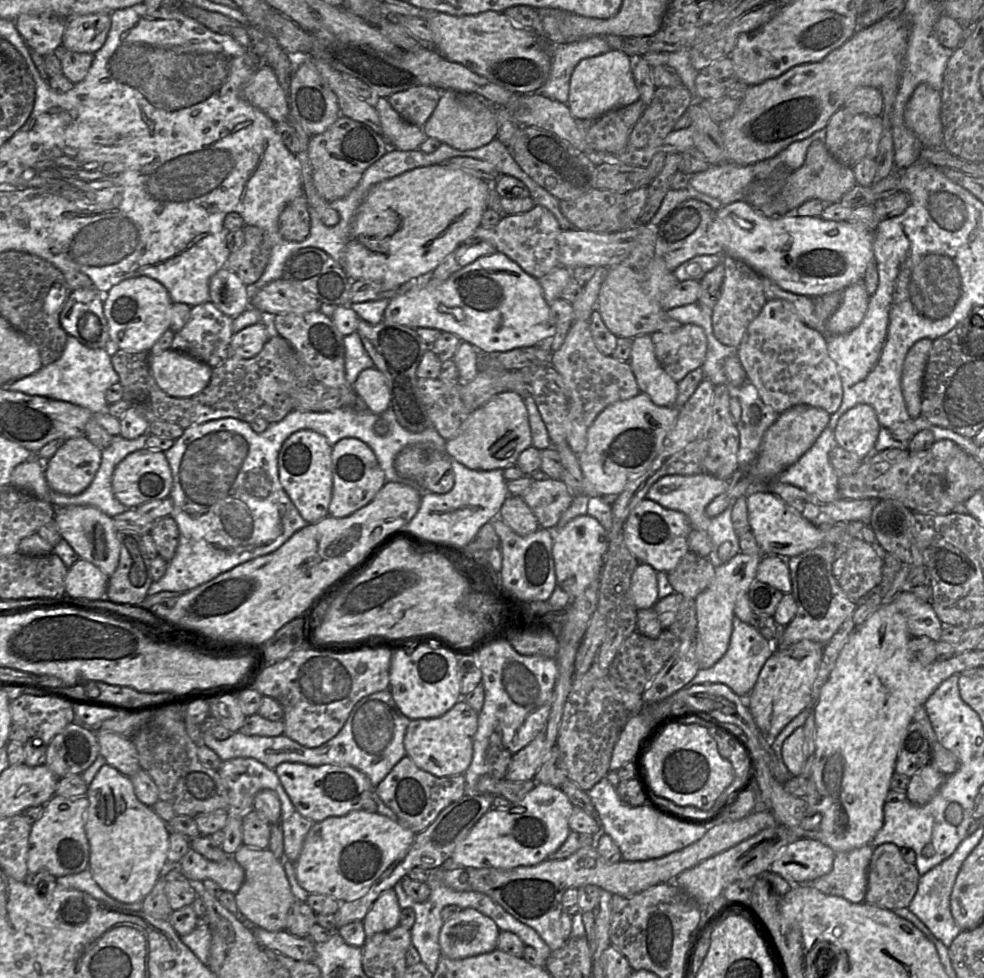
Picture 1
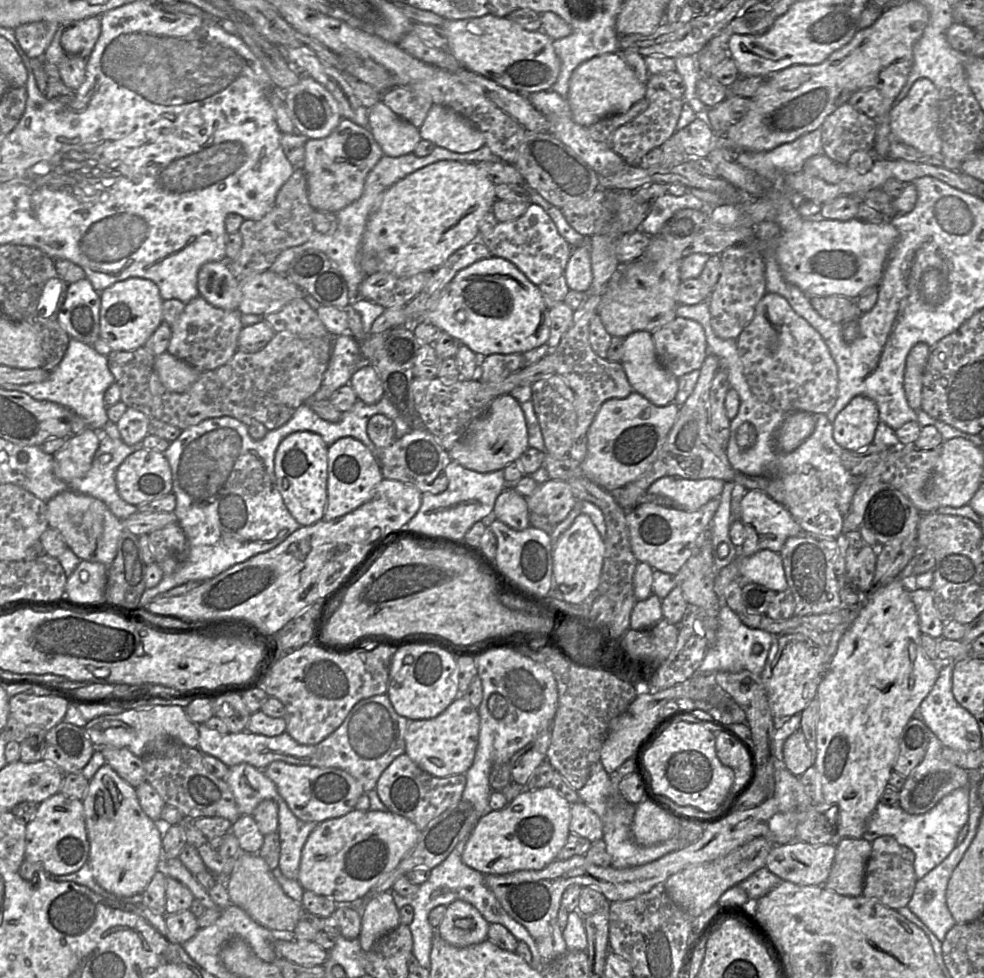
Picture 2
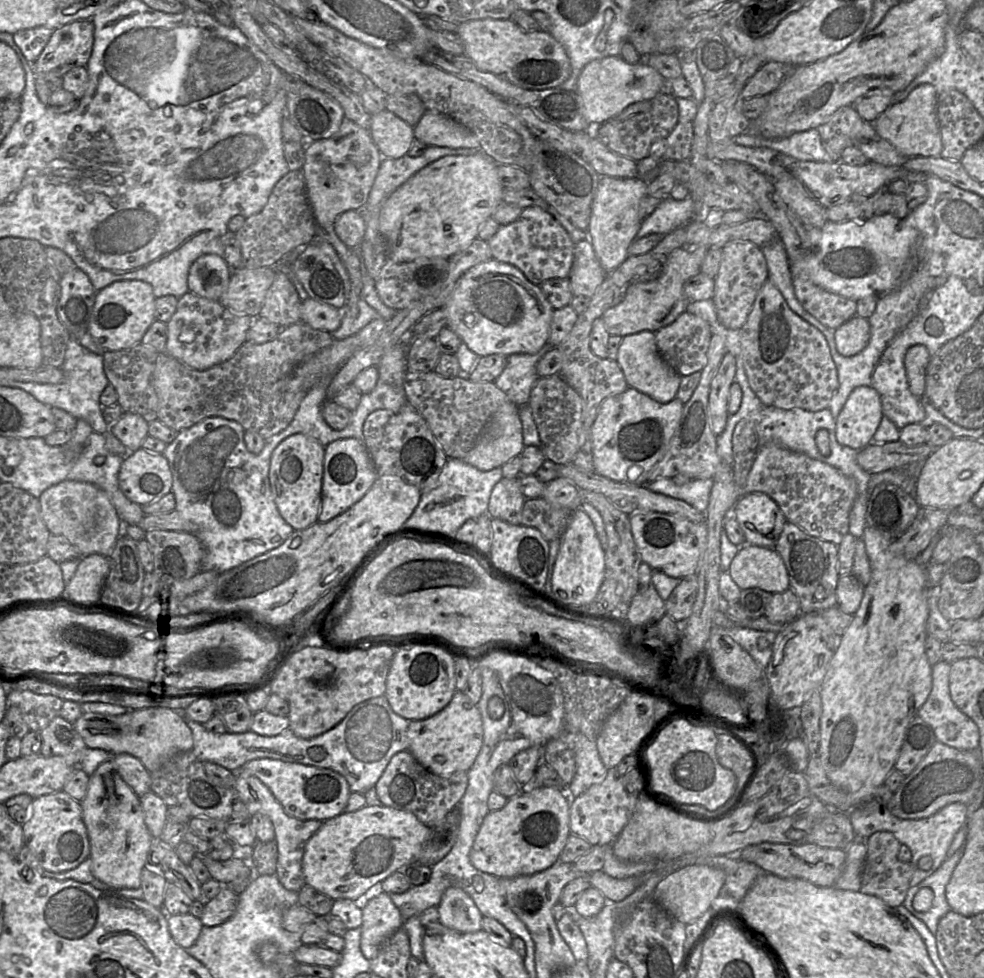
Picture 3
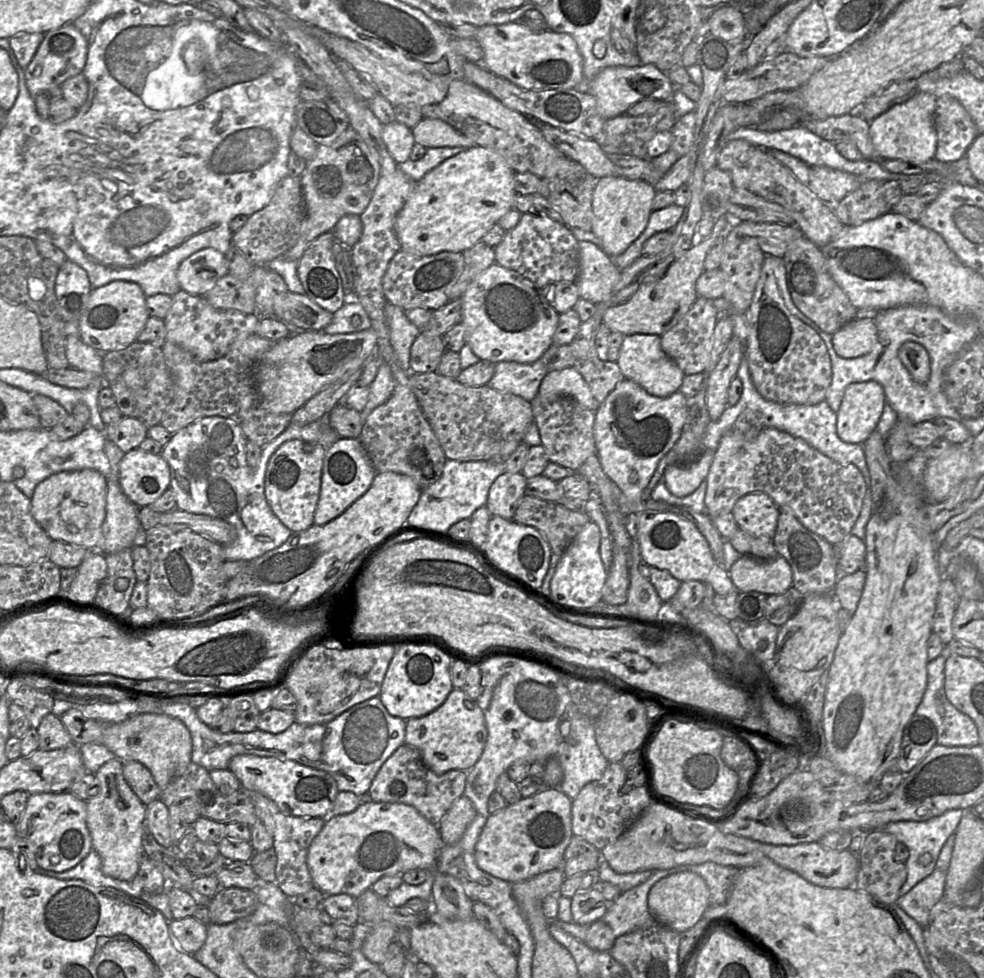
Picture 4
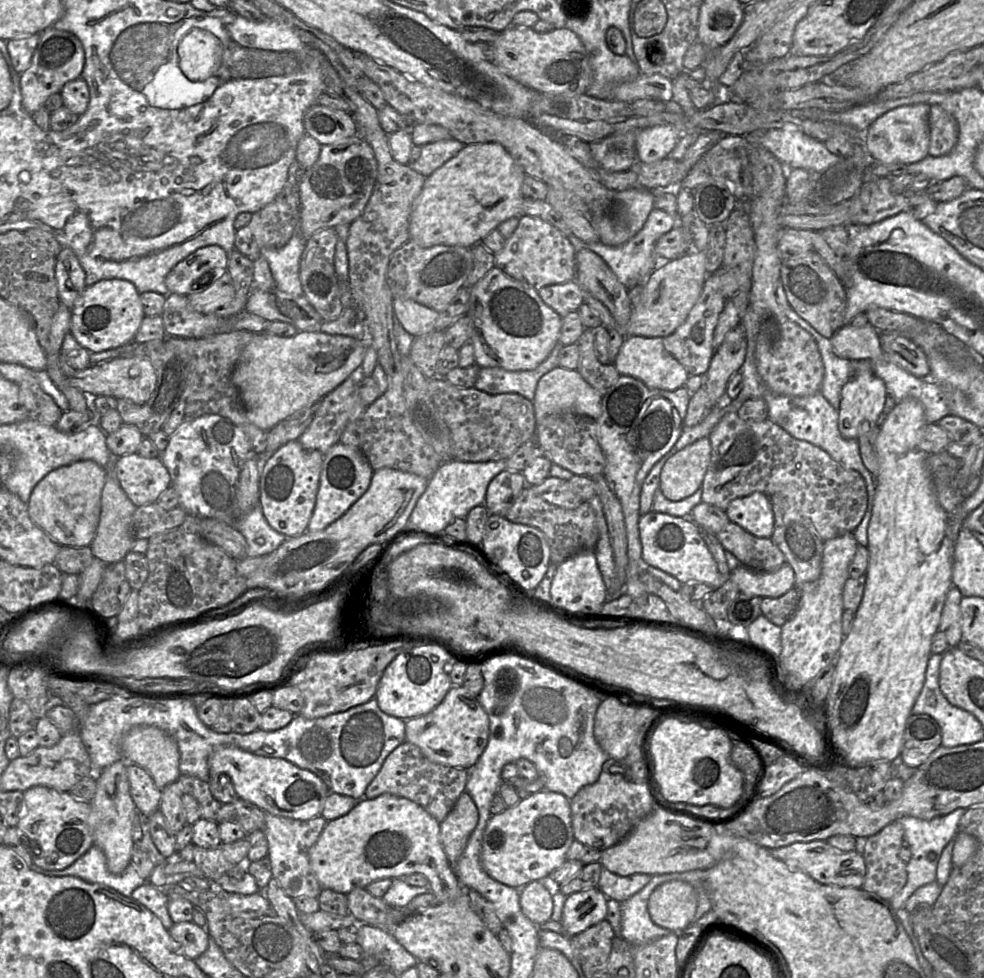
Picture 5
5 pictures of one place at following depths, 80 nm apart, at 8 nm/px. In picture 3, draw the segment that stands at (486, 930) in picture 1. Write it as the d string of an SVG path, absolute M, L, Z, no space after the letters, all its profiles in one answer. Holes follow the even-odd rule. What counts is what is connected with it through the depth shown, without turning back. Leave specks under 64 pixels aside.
M449 887L437 906L439 922L460 933L472 933L482 929L483 915L466 892L459 887Z

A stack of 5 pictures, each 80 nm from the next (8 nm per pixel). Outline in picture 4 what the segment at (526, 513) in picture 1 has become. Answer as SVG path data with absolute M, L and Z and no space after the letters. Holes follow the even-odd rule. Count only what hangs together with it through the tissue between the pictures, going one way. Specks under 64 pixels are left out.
M504 472L492 483L486 507L491 515L513 520L516 509L525 495L527 480L521 472Z

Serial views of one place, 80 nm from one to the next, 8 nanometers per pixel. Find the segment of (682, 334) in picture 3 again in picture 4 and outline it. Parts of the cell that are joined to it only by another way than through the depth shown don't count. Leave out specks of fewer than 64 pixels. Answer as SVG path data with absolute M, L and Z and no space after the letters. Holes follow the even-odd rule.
M698 297L690 310L670 330L661 335L661 347L685 375L703 373L710 361L713 333L718 322L714 299Z

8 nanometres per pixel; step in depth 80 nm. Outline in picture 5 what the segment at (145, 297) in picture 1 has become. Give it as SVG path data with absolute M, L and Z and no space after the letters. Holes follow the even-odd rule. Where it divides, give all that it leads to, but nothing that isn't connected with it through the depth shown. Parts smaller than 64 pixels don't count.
M104 279L87 286L71 309L70 333L90 352L117 348L134 341L145 317L140 293L124 279Z

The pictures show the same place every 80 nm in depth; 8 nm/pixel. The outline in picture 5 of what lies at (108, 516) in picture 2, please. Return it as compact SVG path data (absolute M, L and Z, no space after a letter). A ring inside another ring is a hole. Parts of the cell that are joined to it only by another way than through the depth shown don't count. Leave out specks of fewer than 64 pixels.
M81 460L59 467L40 480L30 495L31 520L60 546L90 546L99 524L105 468L93 460Z

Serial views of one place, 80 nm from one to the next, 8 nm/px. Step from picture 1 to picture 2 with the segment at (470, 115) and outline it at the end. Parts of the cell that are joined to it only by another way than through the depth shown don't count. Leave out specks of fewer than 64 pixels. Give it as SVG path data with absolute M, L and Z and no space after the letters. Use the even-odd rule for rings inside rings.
M433 104L419 127L422 139L452 152L473 152L485 145L483 134L449 107Z

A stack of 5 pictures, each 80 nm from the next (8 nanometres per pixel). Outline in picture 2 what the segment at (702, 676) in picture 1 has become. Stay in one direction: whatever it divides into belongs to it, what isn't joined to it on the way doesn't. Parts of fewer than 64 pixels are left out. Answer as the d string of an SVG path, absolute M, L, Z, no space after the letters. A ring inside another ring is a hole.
M725 604L718 613L716 640L707 649L705 657L697 670L697 675L714 675L716 672L737 673L744 670L761 675L773 640L774 637L771 633L759 628L749 628L743 624L738 614ZM755 644L761 644L763 647L759 654L755 654L752 651Z

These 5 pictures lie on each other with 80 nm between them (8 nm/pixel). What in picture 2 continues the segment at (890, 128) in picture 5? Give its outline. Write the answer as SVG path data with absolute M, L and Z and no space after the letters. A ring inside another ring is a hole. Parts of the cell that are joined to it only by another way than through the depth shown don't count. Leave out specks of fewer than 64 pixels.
M926 78L917 80L907 96L894 104L889 111L888 118L894 140L927 154L937 154L942 151L938 117L939 90Z

